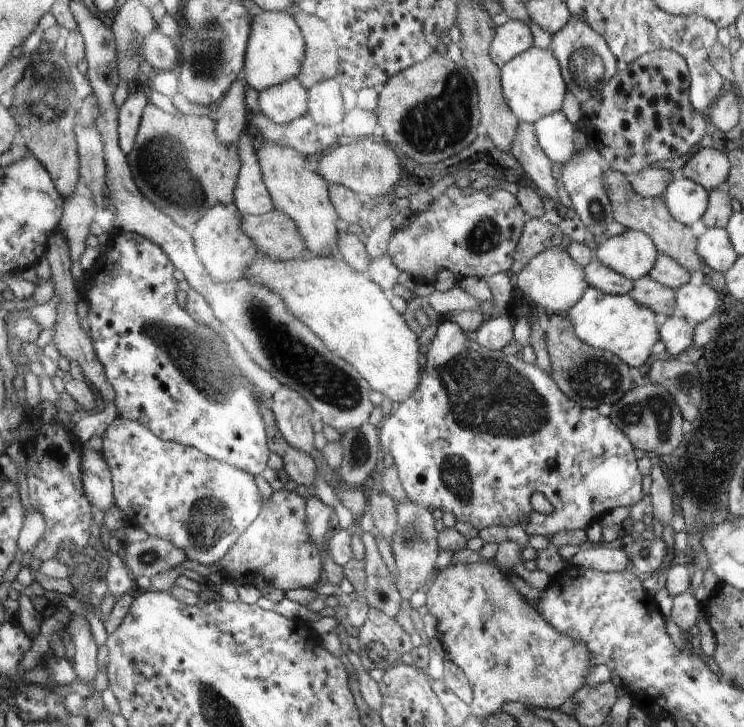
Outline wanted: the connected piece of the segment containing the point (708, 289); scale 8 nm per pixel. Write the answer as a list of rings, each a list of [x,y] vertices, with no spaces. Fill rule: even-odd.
[[[689,282],[675,290],[676,313],[687,321],[701,323],[713,316],[718,306],[718,294],[711,286],[692,286]]]

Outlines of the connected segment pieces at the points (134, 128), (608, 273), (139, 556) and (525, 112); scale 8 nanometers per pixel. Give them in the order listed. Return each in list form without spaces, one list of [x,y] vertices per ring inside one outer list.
[[[139,90],[129,94],[126,102],[119,109],[121,147],[127,155],[130,155],[136,146],[145,110],[150,103],[151,96]]]
[[[594,254],[589,264],[585,266],[585,274],[592,288],[605,291],[606,294],[629,295],[634,288],[634,281],[600,264]]]
[[[149,538],[148,542],[134,542],[126,548],[126,566],[135,578],[152,578],[160,572],[178,569],[188,560],[184,550],[180,550],[178,545],[170,540]]]
[[[532,46],[500,68],[502,90],[510,110],[518,116],[520,122],[536,124],[541,118],[560,112],[560,104],[568,84],[564,84],[560,64],[551,50]]]

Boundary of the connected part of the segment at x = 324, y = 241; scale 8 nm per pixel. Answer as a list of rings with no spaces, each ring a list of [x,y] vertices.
[[[270,140],[260,141],[257,146],[257,157],[263,174],[263,181],[270,193],[275,210],[289,215],[305,239],[307,254],[328,258],[334,246],[338,244],[338,216],[333,203],[328,200],[326,180],[316,172],[306,172],[304,160],[296,156],[296,150],[280,146]]]

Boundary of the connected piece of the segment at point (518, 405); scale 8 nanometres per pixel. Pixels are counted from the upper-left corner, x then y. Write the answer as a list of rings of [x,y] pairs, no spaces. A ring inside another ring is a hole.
[[[445,318],[437,326],[428,352],[423,356],[421,380],[416,392],[396,405],[393,413],[385,418],[382,428],[379,430],[379,446],[382,453],[392,456],[393,466],[396,466],[402,488],[410,501],[416,502],[424,508],[430,508],[432,511],[438,508],[442,512],[452,512],[458,521],[470,522],[479,531],[482,528],[488,528],[488,526],[523,524],[524,532],[528,536],[545,536],[547,539],[562,530],[578,530],[578,528],[585,530],[592,524],[598,523],[614,508],[631,508],[640,502],[640,498],[644,496],[642,494],[642,476],[636,466],[632,445],[629,437],[617,427],[610,417],[600,415],[597,409],[588,409],[582,407],[580,403],[574,402],[561,390],[553,377],[546,374],[544,370],[540,370],[537,365],[524,362],[519,354],[506,356],[502,351],[488,350],[481,344],[468,340],[464,336],[464,330],[458,324],[454,324],[454,320],[448,318]],[[534,492],[540,492],[546,496],[546,500],[552,506],[550,514],[538,513],[532,508],[530,498]]]

